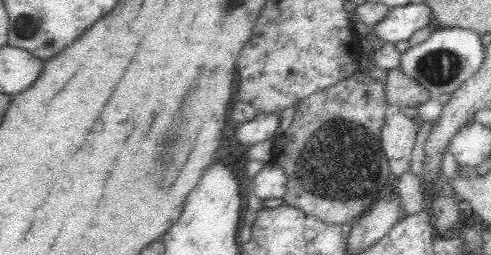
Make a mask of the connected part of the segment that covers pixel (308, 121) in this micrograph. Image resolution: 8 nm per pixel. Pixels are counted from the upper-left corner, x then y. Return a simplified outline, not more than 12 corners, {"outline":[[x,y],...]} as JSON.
{"outline":[[384,82],[295,107],[271,161],[284,204],[347,226],[394,180]]}

